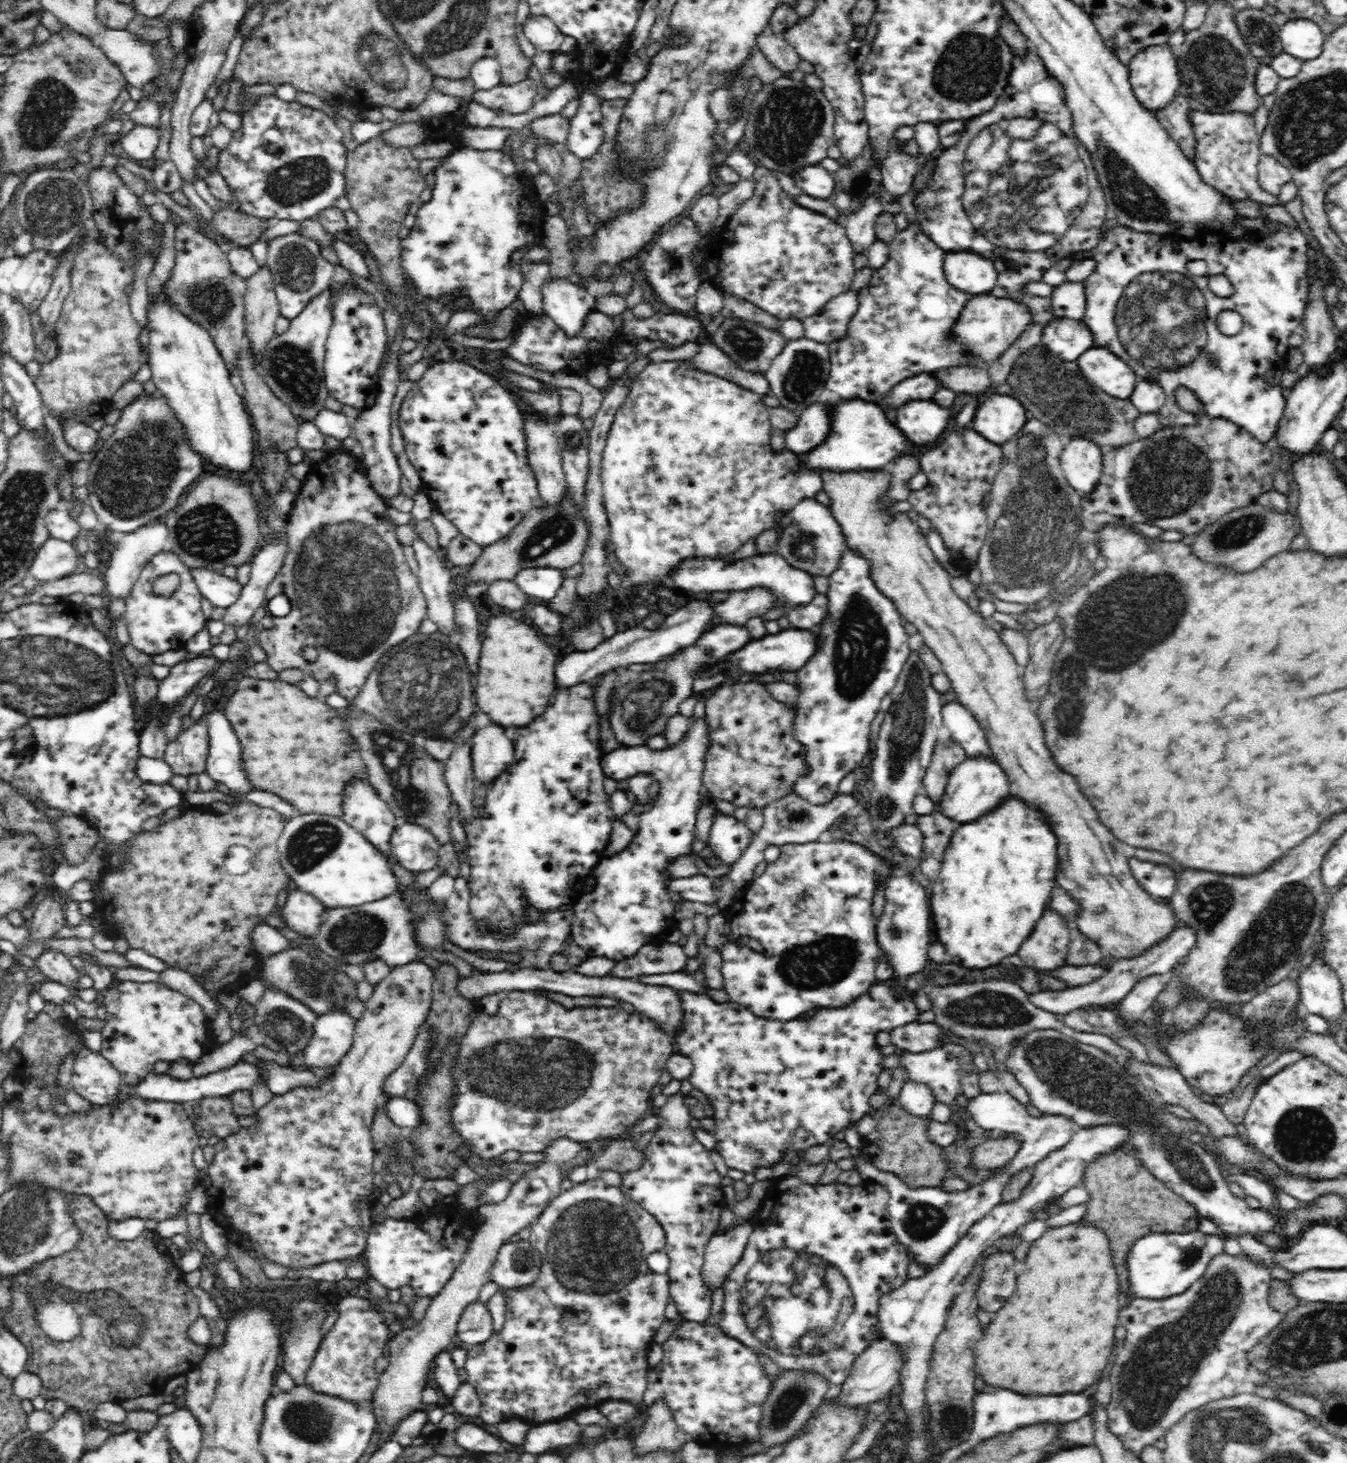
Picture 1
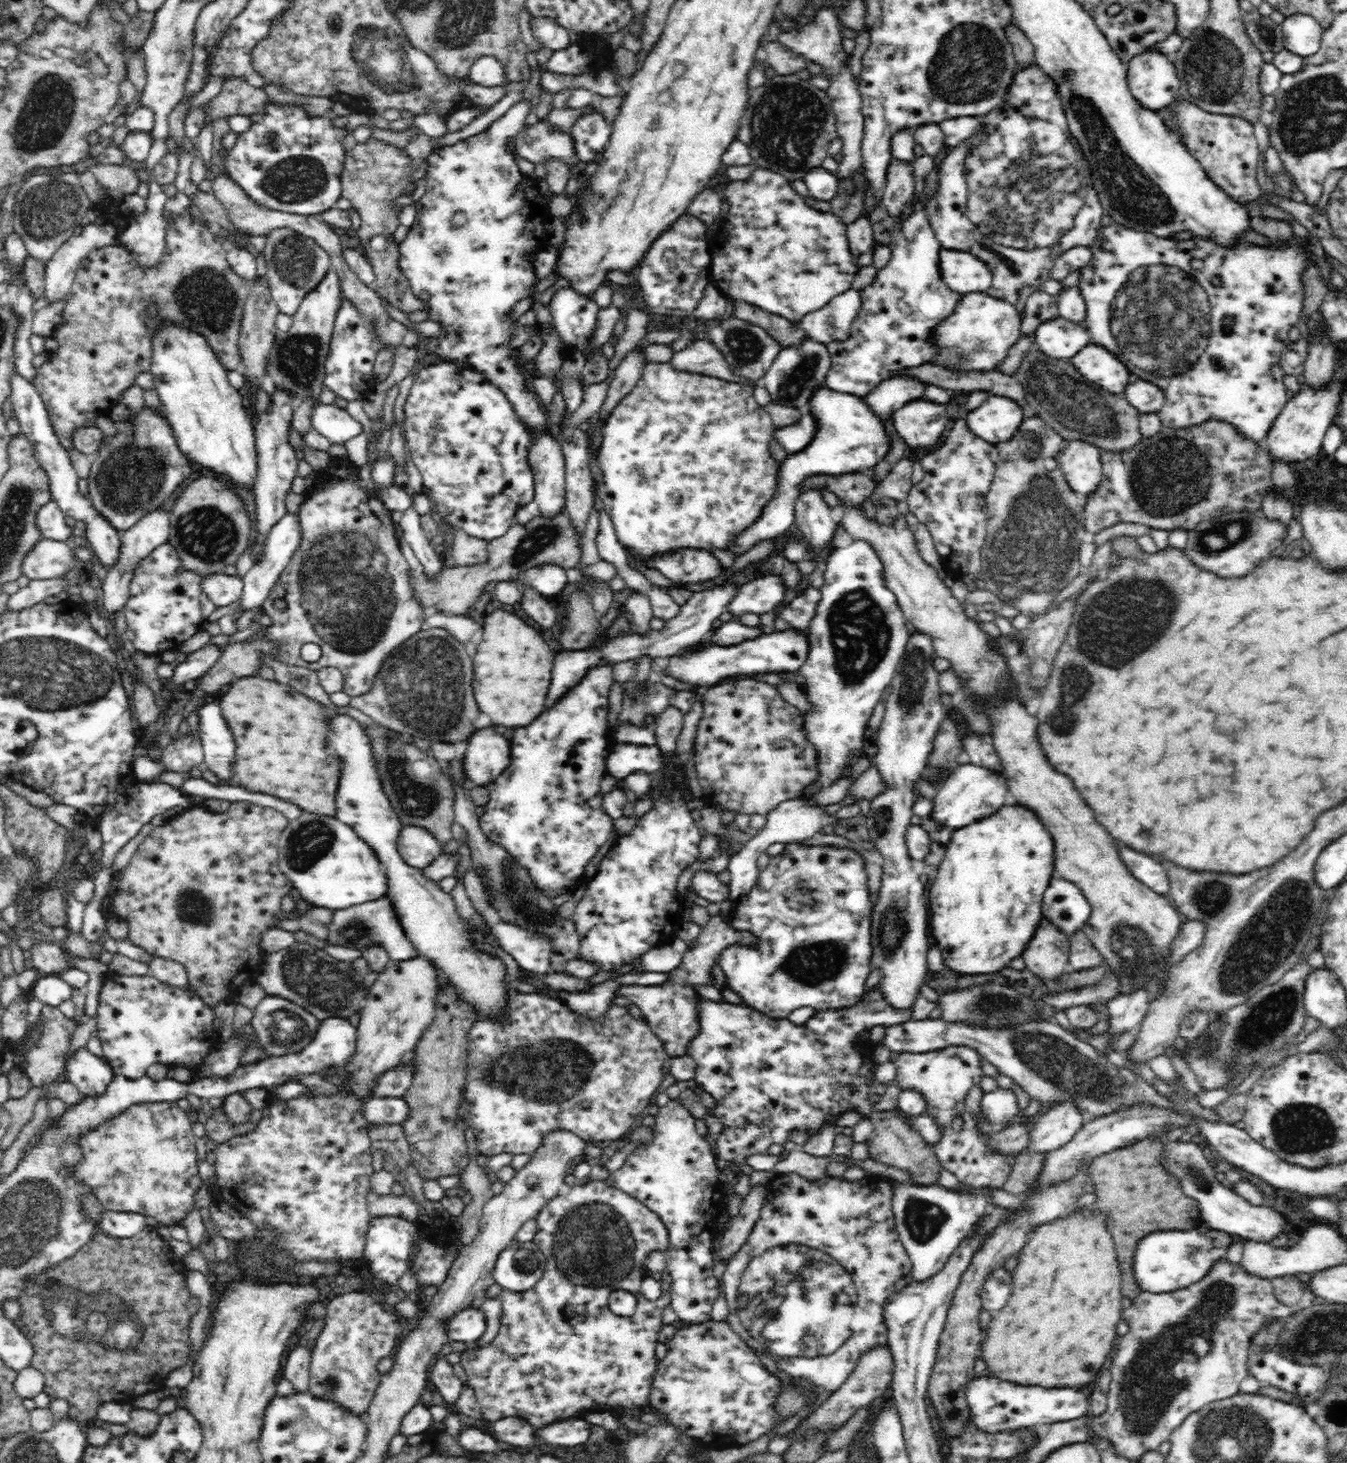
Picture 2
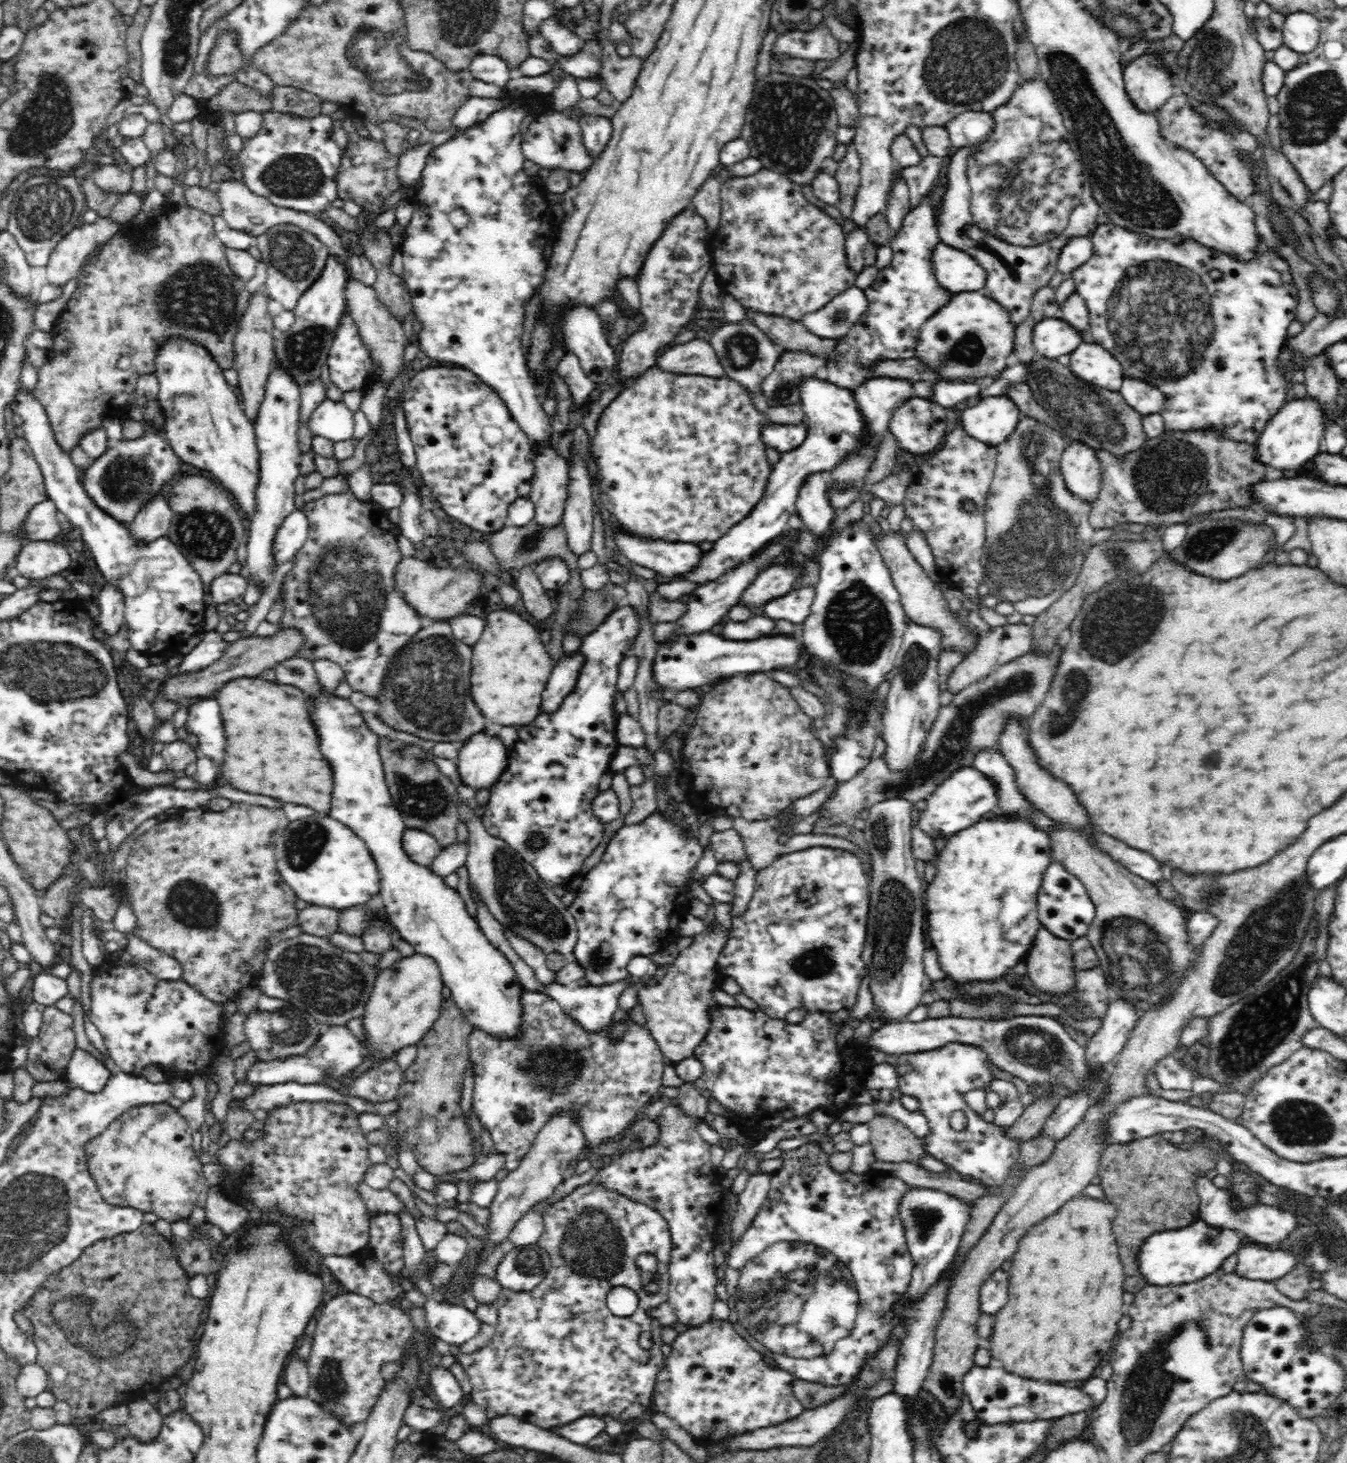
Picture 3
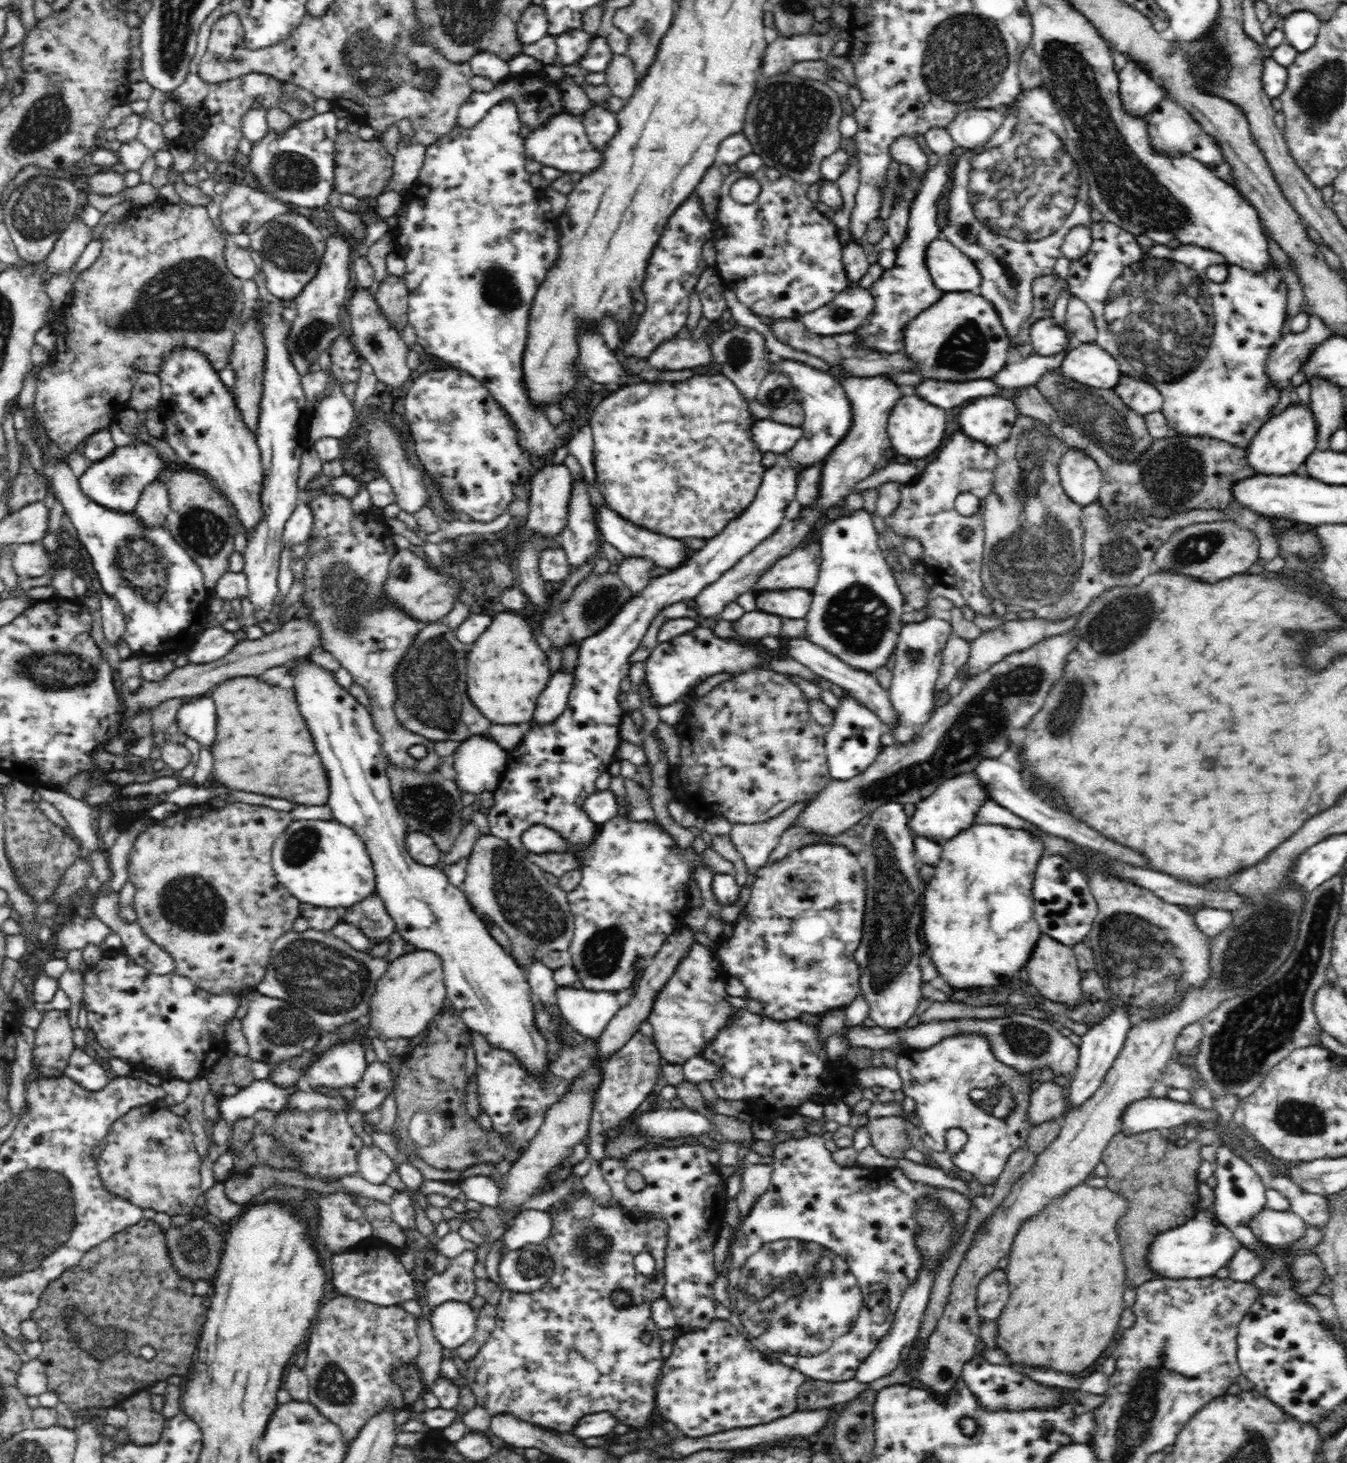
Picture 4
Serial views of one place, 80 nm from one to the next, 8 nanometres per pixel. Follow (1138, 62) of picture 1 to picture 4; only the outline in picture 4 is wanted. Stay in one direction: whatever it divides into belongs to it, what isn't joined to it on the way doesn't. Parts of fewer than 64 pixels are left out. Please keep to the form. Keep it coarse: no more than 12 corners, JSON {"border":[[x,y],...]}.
{"border":[[1138,63],[1117,74],[1126,114],[1144,118],[1166,99],[1160,83]]}

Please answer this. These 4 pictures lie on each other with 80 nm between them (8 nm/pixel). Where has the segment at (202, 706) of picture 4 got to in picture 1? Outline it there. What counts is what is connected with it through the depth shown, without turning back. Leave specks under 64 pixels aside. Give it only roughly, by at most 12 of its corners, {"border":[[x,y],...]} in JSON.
{"border":[[219,703],[208,707],[207,774],[231,792],[254,788],[238,768],[238,738]]}

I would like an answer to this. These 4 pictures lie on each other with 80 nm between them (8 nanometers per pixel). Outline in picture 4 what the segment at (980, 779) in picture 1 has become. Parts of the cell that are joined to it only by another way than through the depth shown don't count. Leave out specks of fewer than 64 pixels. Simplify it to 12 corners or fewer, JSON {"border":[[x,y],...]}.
{"border":[[977,774],[945,780],[916,804],[914,838],[942,844],[991,795]]}

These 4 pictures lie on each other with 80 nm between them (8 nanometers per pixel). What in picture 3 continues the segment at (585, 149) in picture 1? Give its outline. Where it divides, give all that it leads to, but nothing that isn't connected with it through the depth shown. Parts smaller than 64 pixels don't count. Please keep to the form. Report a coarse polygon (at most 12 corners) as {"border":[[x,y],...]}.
{"border":[[607,117],[578,121],[584,149],[597,158],[612,139]]}

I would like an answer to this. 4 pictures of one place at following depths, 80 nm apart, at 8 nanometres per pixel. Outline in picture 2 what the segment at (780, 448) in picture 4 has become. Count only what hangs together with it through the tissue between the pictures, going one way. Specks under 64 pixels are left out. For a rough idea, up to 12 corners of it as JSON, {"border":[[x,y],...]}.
{"border":[[807,409],[796,424],[771,434],[789,454],[800,452],[816,436]]}

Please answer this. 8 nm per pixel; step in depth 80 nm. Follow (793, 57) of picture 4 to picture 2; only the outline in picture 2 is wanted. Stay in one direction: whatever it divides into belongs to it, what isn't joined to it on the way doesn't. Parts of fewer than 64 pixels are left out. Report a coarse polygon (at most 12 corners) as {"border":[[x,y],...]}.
{"border":[[830,6],[782,31],[787,50],[822,65],[842,141],[835,174],[862,166],[859,83],[845,63],[846,26]]}

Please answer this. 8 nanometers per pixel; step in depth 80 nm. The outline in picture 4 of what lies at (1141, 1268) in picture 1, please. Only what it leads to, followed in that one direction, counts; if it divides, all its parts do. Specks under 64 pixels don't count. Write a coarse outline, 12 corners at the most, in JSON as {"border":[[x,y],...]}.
{"border":[[1198,1210],[1158,1233],[1148,1265],[1157,1278],[1206,1278],[1242,1247]]}

